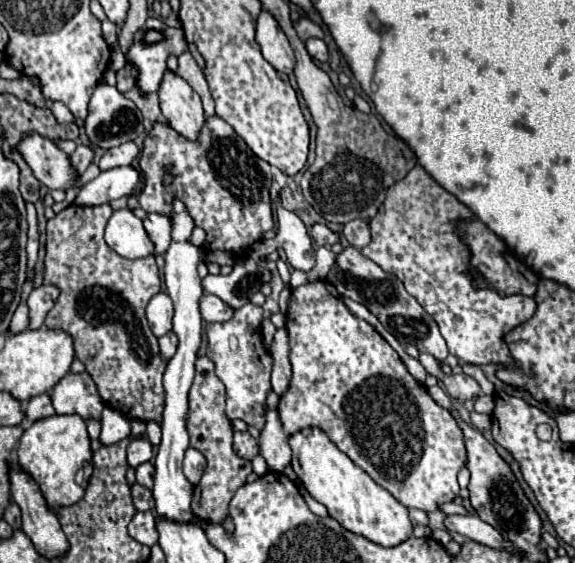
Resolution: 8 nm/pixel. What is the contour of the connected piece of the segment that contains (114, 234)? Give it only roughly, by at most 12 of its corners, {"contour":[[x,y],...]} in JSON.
{"contour":[[113,211],[105,241],[125,259],[155,253],[143,221]]}

